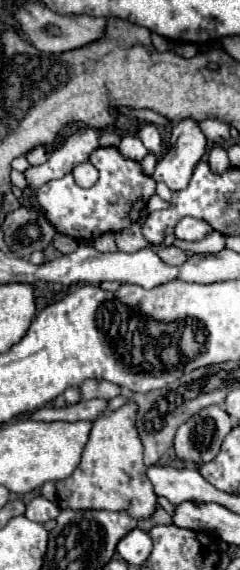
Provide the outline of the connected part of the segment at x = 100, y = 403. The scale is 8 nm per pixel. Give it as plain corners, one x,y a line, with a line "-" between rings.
81,399
75,405
63,407
63,409
55,409
55,407
41,407
37,411
31,413
31,419
35,421
95,421
99,415
103,415
107,409
107,401
105,399
91,399
85,401

